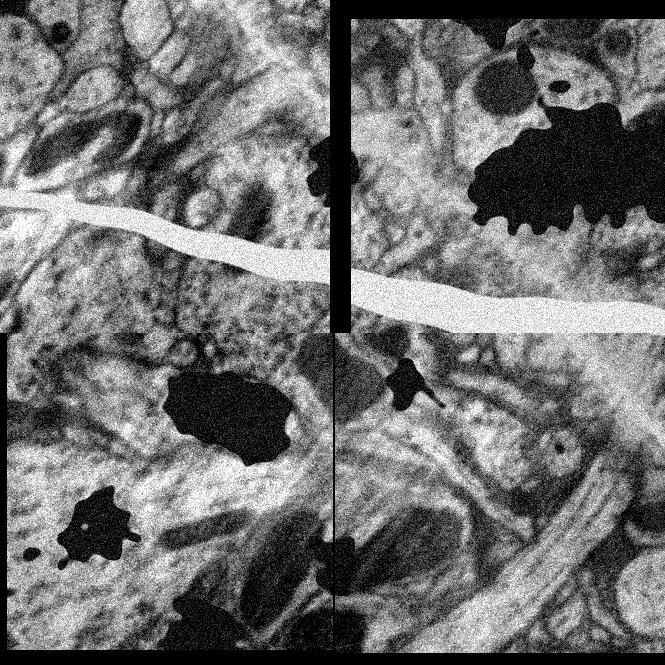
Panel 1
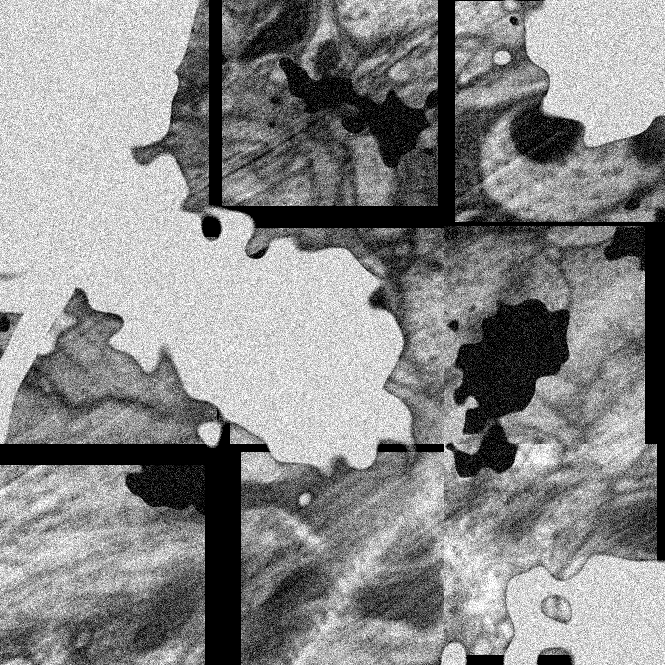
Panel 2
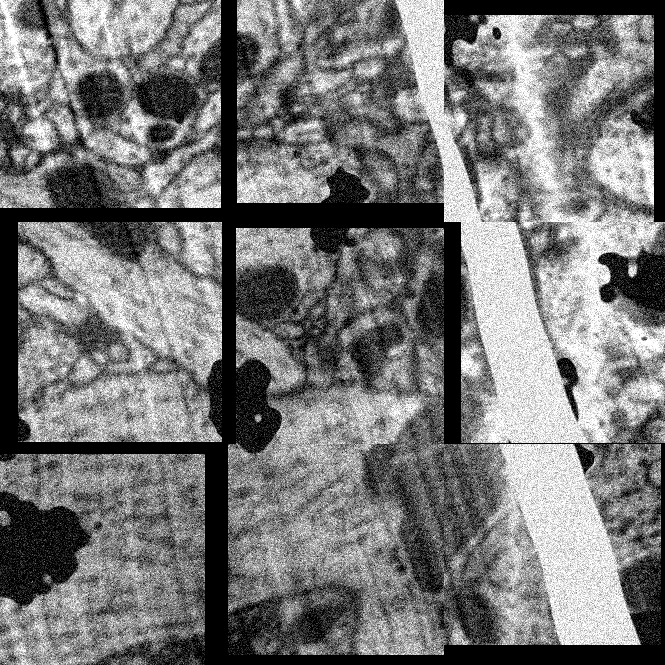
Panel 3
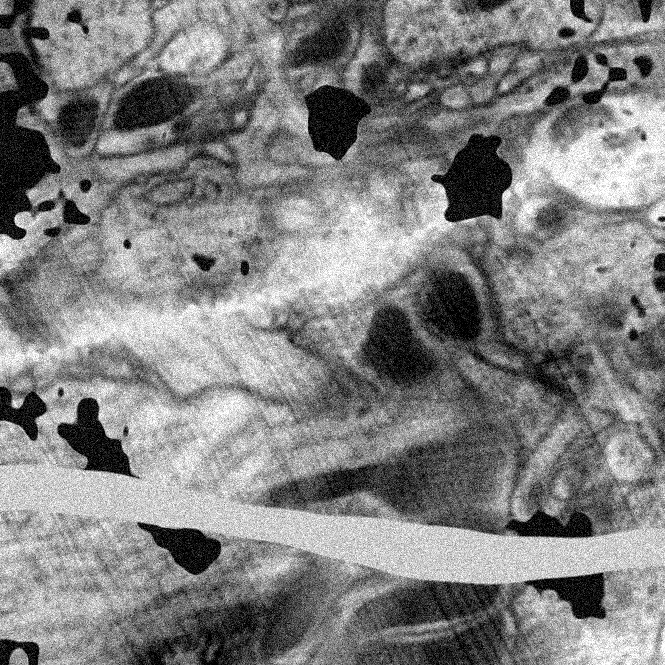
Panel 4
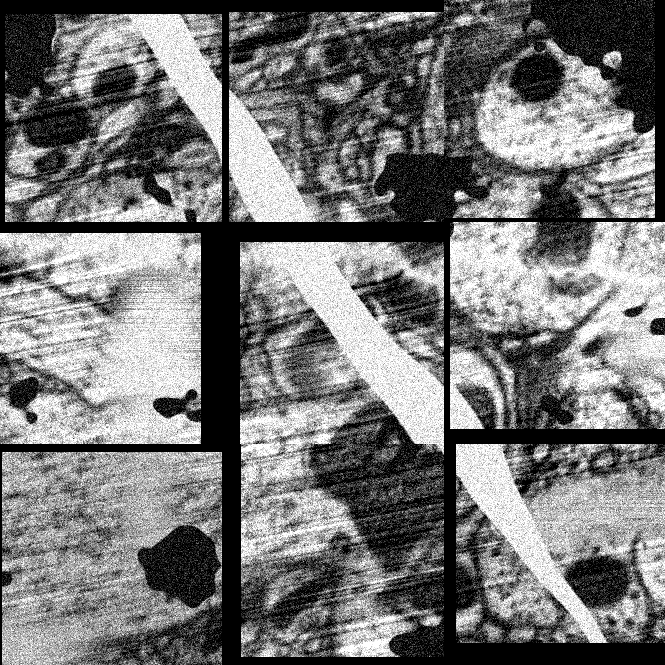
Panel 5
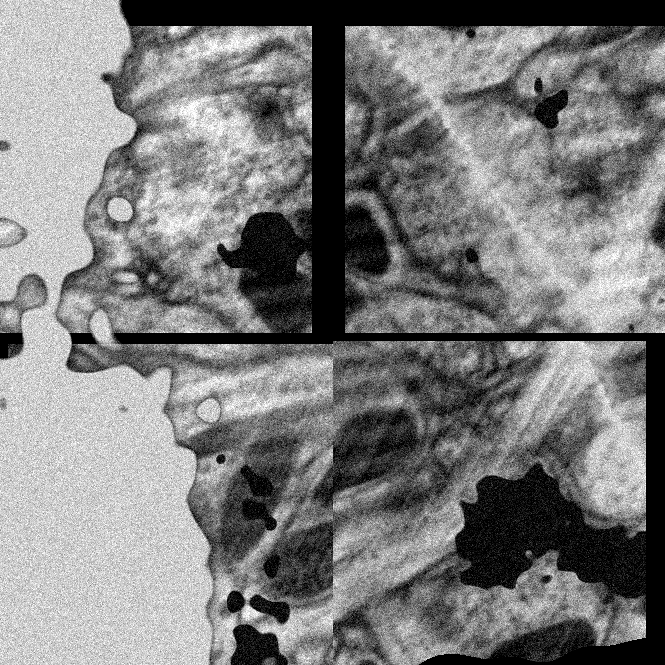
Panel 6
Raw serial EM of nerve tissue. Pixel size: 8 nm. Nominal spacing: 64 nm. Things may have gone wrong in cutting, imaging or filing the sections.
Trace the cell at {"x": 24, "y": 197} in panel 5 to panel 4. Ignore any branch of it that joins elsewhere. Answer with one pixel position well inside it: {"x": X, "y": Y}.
{"x": 170, "y": 159}

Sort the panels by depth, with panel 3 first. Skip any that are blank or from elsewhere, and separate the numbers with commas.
3, 5, 2, 4, 6, 1

